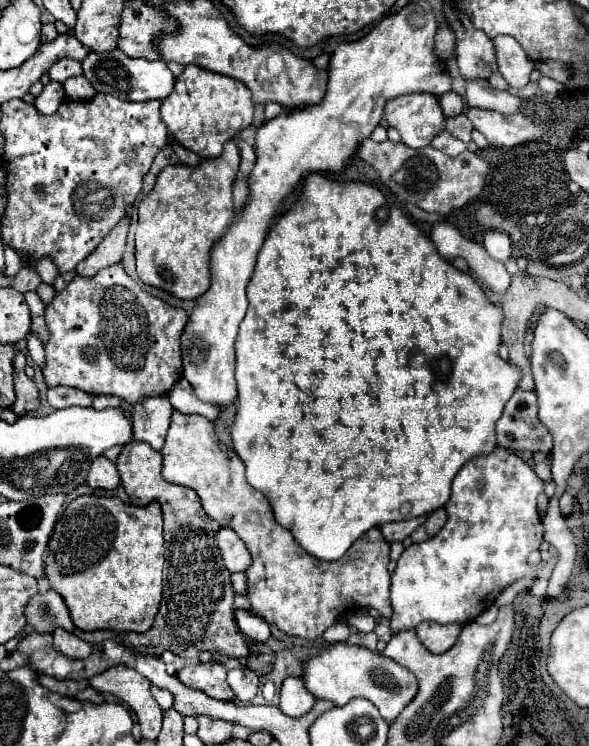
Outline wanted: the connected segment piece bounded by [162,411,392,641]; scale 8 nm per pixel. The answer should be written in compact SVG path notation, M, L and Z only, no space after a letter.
M180 411L172 413L172 423L170 423L170 429L166 435L162 457L164 457L162 477L168 483L186 485L186 487L194 489L202 501L206 515L216 519L222 527L236 531L238 537L250 549L252 565L246 571L248 601L252 603L254 613L260 615L264 621L276 625L284 633L314 641L336 619L344 617L348 607L372 607L382 617L390 618L392 616L390 573L386 569L390 563L390 545L386 543L386 539L382 537L382 531L378 527L366 531L360 539L357 539L340 561L320 561L320 559L312 557L296 543L292 533L274 519L266 497L260 491L256 491L252 485L248 485L248 481L244 477L242 459L232 449L228 449L220 443L220 439L214 433L214 423L202 415L184 415Z

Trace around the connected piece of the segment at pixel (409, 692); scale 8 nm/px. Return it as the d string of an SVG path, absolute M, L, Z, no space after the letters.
M328 643L318 655L304 659L302 677L306 689L316 699L332 701L336 707L342 707L354 697L364 697L378 707L388 723L400 715L400 711L414 699L418 691L418 681L410 671L398 667L398 663L376 651L370 651L368 647L348 643Z

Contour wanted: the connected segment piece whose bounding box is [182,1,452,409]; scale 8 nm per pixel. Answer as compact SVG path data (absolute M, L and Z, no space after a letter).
M428 1L408 3L396 15L386 15L382 21L362 39L352 43L340 43L330 59L328 67L328 91L322 105L306 107L300 111L286 111L272 121L266 121L256 135L256 167L250 175L250 201L242 215L234 217L228 233L214 245L212 249L212 283L210 289L196 299L196 307L188 317L186 329L182 333L182 361L184 361L184 377L192 385L196 397L204 403L212 403L214 407L230 407L236 403L236 381L234 381L234 339L238 333L238 325L246 315L248 301L246 301L246 285L254 273L256 255L262 247L264 235L280 211L282 199L300 183L306 173L314 171L340 171L344 169L356 153L356 147L364 137L372 133L372 129L380 123L384 103L394 97L410 95L410 93L432 93L436 97L452 91L452 77L444 69L444 63L434 57L436 51L436 15Z

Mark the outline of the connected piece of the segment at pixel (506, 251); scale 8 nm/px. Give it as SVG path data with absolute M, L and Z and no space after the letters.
M486 231L484 233L484 247L486 251L498 259L500 263L506 263L508 259L512 259L512 247L510 247L510 237L498 231Z

